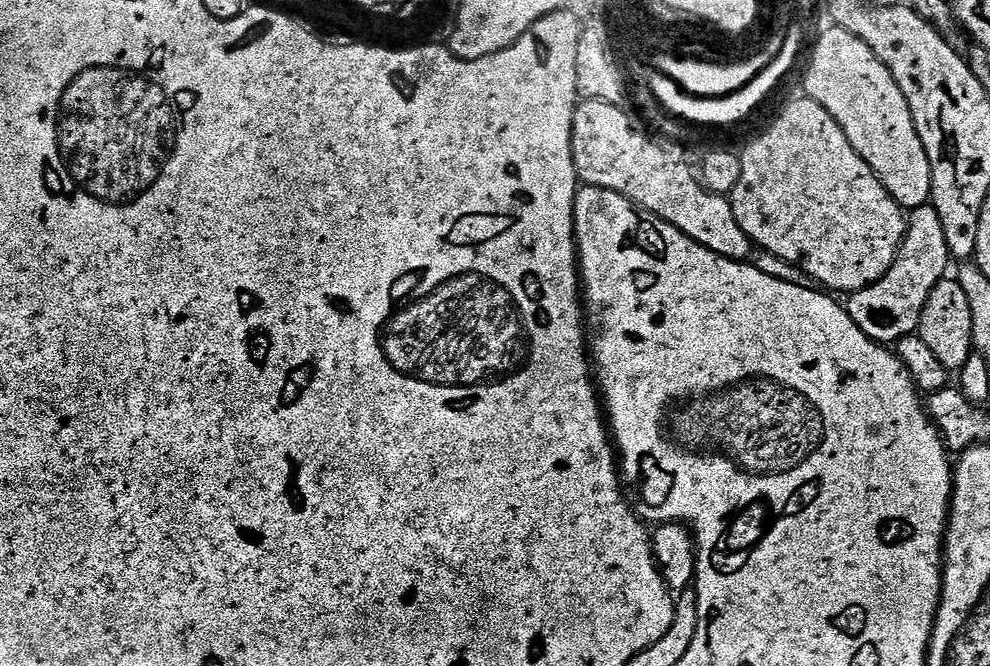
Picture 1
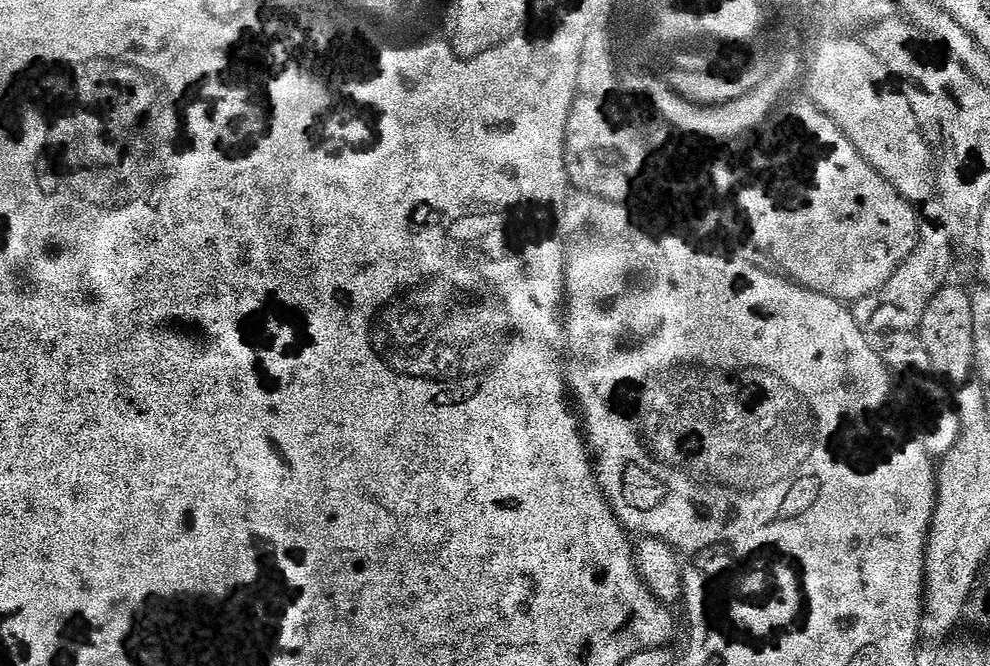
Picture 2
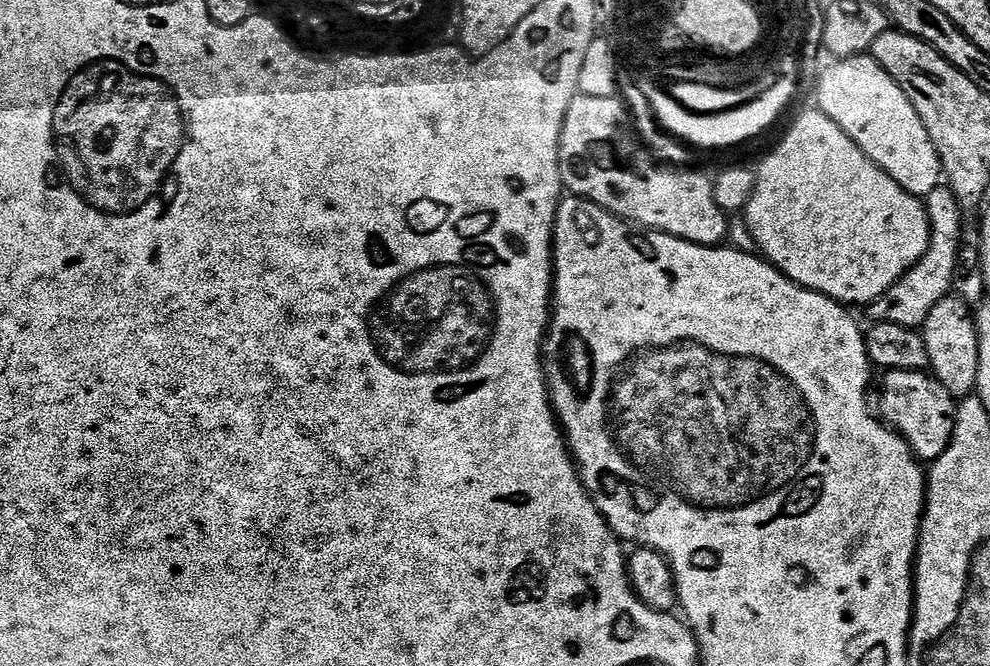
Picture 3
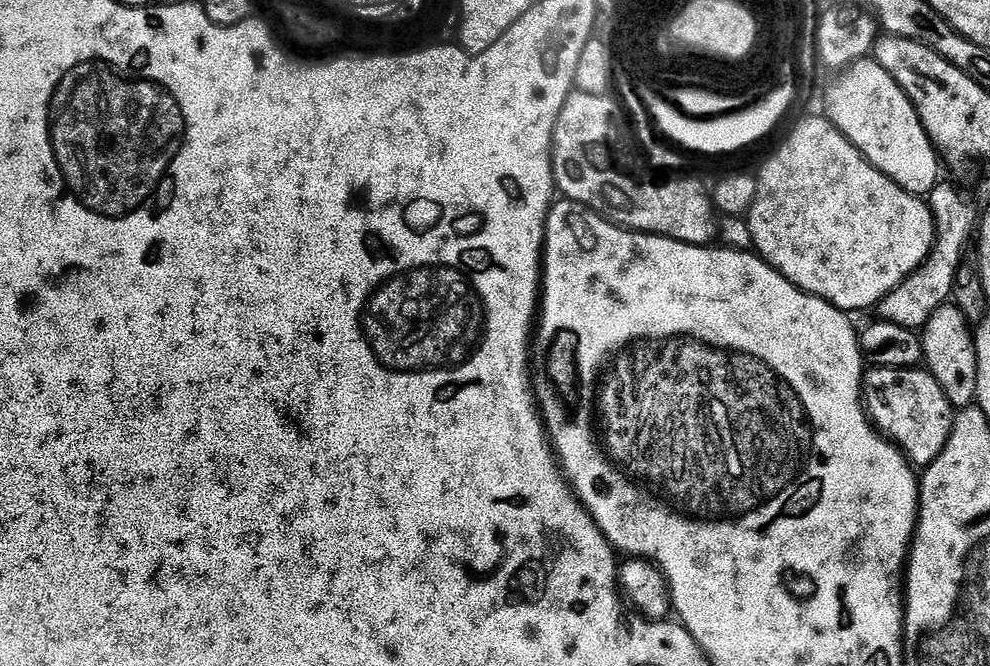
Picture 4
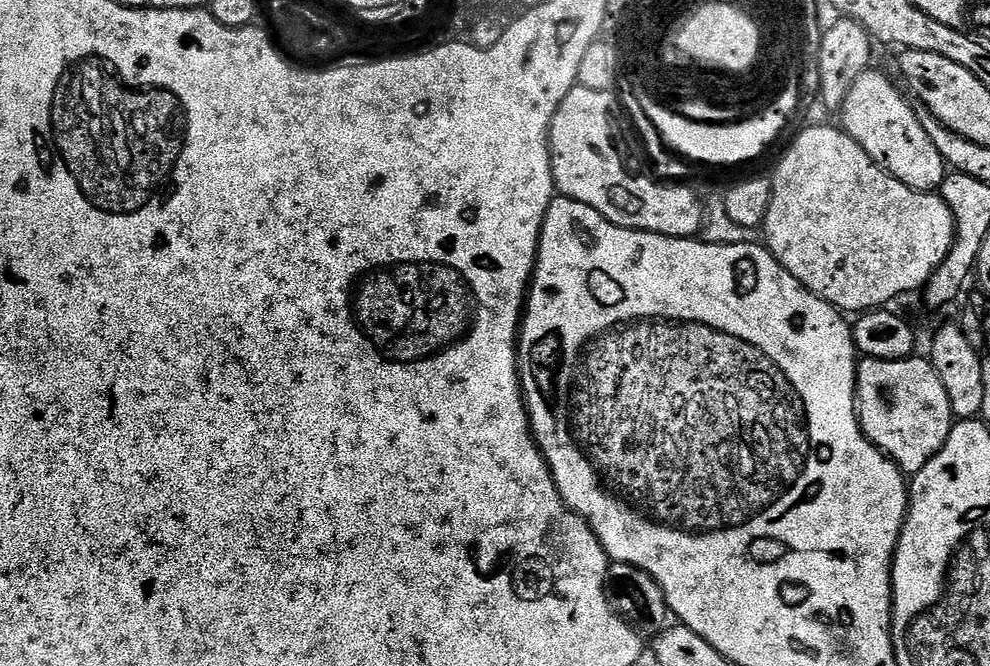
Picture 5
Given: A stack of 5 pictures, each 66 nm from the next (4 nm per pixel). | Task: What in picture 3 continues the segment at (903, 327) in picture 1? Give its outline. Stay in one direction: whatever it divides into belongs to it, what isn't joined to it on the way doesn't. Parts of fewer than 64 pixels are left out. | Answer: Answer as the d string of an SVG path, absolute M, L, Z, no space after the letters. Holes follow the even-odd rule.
M941 186L930 190L926 197L928 210L928 224L932 227L932 237L928 243L926 254L913 268L904 273L904 277L890 290L886 290L878 299L867 305L869 321L872 324L893 324L894 326L906 326L907 328L923 329L926 318L938 302L942 302L944 296L952 292L952 279L956 269L956 259L962 247L962 233L966 225L960 215L962 209L951 187Z

